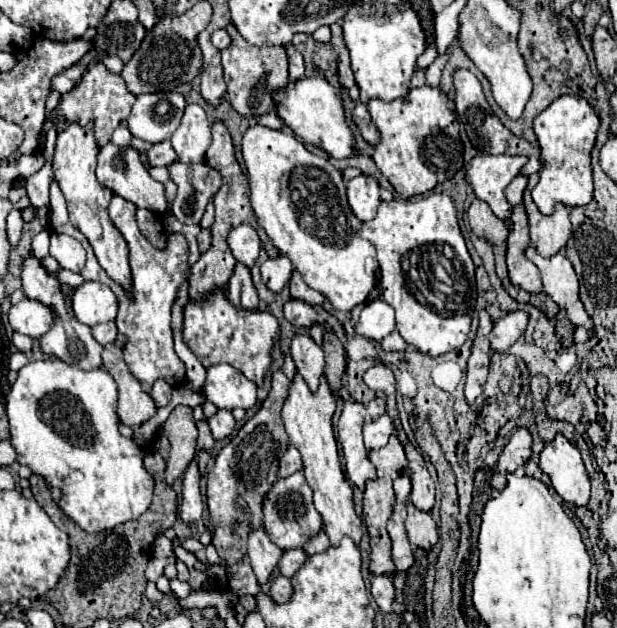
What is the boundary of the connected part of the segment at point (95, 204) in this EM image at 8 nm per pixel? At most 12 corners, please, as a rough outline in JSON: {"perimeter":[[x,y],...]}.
{"perimeter":[[93,127],[57,135],[53,179],[69,221],[131,297],[123,235],[95,177]]}

